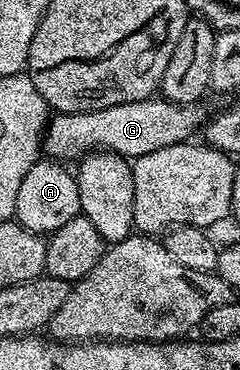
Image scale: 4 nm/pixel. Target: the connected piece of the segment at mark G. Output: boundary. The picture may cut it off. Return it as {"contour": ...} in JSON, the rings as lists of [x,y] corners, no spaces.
{"contour":[[[151,96],[132,104],[88,110],[84,114],[55,113],[46,124],[44,150],[54,160],[81,160],[99,150],[109,150],[127,160],[148,156],[148,152],[156,152],[156,148],[191,141],[194,133],[197,130],[199,133],[200,127],[207,121],[208,113],[204,107],[202,104],[181,106],[164,97]]]}

